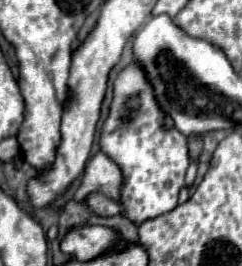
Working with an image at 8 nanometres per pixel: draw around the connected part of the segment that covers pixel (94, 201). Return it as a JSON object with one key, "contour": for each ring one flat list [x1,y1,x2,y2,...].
{"contour":[[93,193,89,199,87,199,87,205,93,213,97,215,103,215,103,217,111,217,115,213,121,213,125,211,123,203,121,201,111,201,111,199,105,199,105,195,97,195]]}

